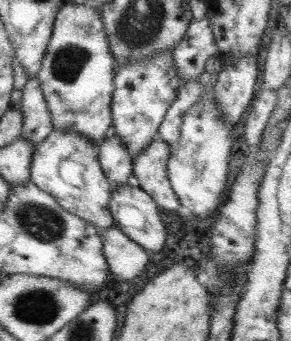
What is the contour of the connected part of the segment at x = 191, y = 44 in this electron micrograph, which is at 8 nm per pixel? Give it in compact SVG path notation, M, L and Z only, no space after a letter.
M208 17L192 21L182 40L173 49L174 64L181 83L199 79L205 72L204 63L218 54L218 46Z

